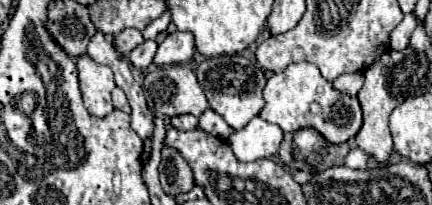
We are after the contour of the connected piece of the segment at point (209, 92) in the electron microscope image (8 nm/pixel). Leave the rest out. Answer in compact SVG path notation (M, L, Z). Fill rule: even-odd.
M240 54L218 56L218 58L208 58L200 62L196 72L198 72L200 86L204 88L204 94L210 102L210 108L216 110L234 130L244 128L248 120L258 116L260 110L264 108L262 90L266 86L266 76L258 62L252 62Z

